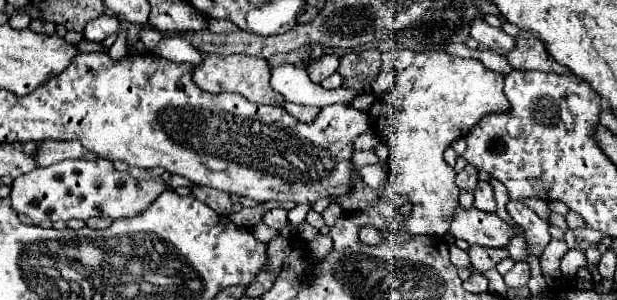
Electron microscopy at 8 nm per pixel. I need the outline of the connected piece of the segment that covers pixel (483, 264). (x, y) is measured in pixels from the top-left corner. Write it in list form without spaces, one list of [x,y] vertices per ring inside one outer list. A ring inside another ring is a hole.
[[[470,245],[468,249],[468,255],[470,255],[470,261],[472,261],[472,267],[480,273],[496,267],[498,261],[506,259],[508,257],[508,251],[506,249],[496,249],[496,247],[482,247],[482,245]]]

